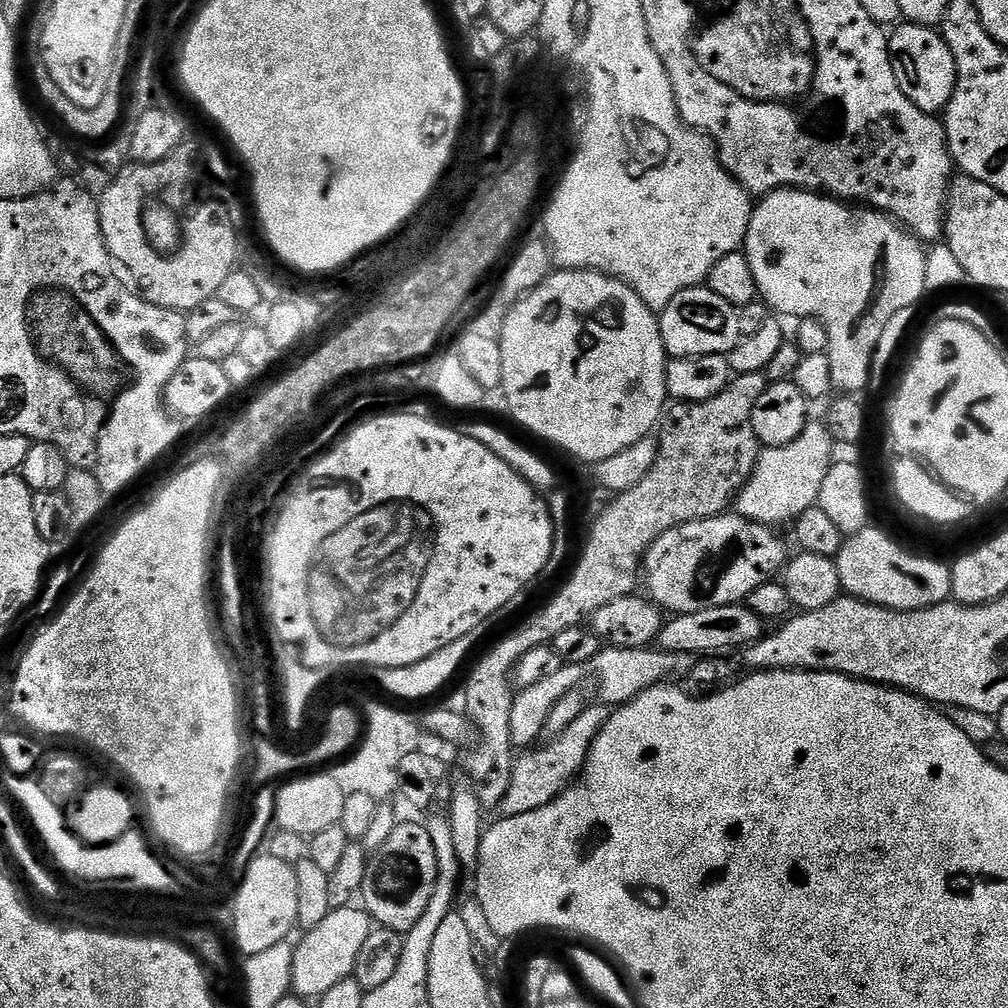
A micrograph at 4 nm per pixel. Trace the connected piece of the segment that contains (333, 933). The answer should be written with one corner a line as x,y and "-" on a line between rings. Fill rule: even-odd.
363,907
333,908
314,930
301,935
300,945
295,945
291,991
301,998
319,998
326,990
338,986
338,982
349,979
355,973
358,954
373,927
374,921

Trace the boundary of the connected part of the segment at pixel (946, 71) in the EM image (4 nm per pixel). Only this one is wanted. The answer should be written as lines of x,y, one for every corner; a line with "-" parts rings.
904,22
893,32
896,33
888,36
888,53
902,94
924,112
943,113
956,85
956,63
954,54
950,54
950,46
946,46
944,37
936,28
924,28
920,24

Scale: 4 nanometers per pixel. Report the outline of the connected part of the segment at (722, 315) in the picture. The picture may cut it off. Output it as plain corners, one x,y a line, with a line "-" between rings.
707,286
682,290
659,313
660,333
664,350
669,357
725,355
734,350
740,338
738,330
738,311
726,298
718,298

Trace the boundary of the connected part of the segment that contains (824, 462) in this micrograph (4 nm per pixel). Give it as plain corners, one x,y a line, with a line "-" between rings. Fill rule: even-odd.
809,422
802,434
786,446
764,448
751,478
734,501
735,511
748,520
767,526
796,521
820,499
822,478
826,478
834,463
832,448
834,441
824,422

